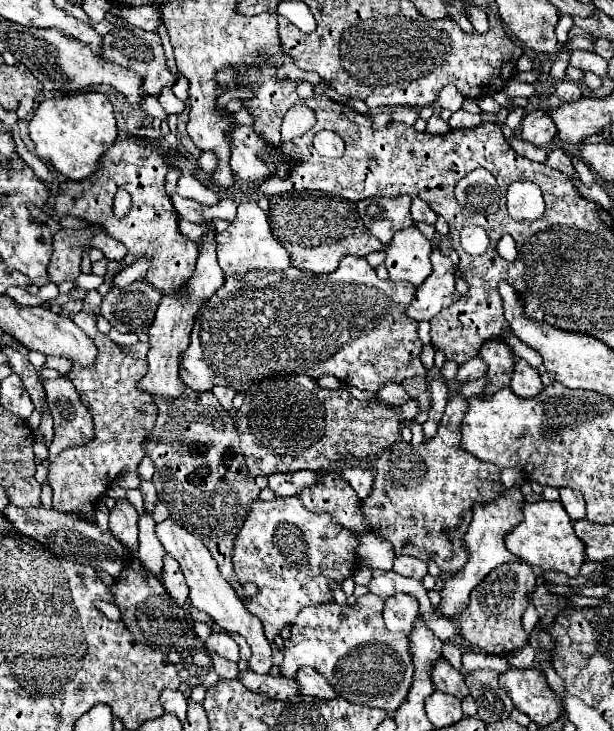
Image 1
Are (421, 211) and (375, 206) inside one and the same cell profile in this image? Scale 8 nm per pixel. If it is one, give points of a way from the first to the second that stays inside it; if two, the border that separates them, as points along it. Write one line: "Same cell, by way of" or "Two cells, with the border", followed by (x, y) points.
Two cells, with the border (412, 198), (412, 205), (410, 210), (414, 222)

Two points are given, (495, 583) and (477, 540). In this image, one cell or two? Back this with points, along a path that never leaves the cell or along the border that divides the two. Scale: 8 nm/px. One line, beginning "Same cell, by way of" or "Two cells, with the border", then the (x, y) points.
Two cells, with the border (455, 620), (468, 607), (471, 591), (487, 575), (490, 575), (491, 571), (496, 570), (497, 567), (505, 563), (520, 562)

